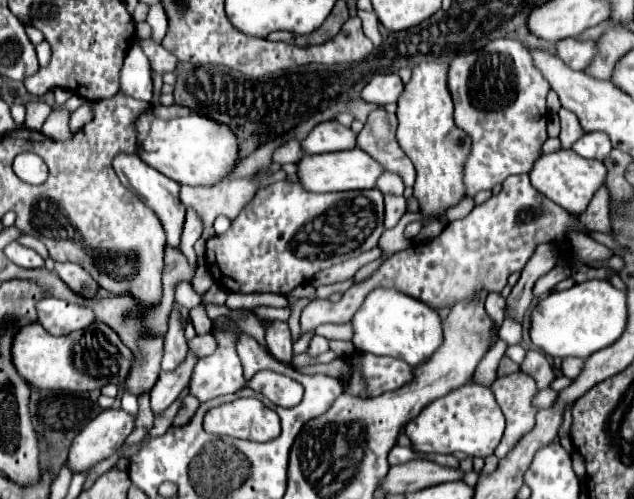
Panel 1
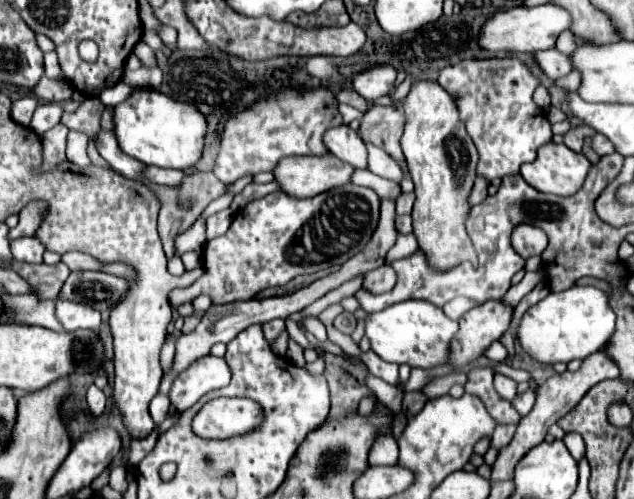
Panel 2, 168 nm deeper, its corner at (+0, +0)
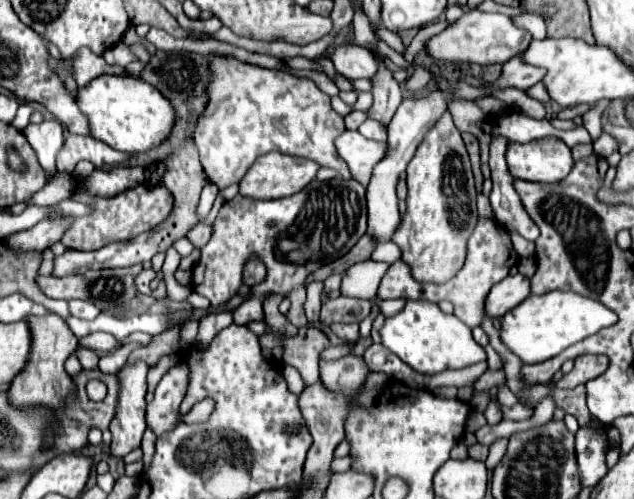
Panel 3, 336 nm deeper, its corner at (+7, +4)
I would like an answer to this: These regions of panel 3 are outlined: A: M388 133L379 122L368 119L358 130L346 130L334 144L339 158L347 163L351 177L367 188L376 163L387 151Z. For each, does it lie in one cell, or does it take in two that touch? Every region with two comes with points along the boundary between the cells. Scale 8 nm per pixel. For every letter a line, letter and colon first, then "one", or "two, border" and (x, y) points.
A: two, border (358, 129), (367, 138), (385, 142)

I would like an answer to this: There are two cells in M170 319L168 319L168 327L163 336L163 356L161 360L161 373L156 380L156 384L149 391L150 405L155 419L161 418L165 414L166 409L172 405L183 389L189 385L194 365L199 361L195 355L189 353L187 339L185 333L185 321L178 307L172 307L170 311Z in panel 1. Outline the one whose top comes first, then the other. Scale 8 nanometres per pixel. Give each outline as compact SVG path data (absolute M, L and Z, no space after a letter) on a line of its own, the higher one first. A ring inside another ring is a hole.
M172 307L168 319L168 327L163 336L163 356L161 371L171 372L185 361L188 356L188 345L185 333L185 321L178 307Z
M188 352L185 361L177 367L177 370L171 372L161 371L156 384L149 391L151 410L155 419L161 418L166 409L189 385L192 370L198 361L195 355Z

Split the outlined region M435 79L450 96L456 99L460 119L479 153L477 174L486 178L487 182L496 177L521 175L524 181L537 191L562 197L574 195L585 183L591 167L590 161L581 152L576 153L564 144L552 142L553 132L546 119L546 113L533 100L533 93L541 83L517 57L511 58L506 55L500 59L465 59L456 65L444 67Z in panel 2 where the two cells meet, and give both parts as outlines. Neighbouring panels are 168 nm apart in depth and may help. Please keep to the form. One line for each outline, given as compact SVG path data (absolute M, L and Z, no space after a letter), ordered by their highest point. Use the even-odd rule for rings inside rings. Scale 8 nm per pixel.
M506 55L503 58L465 59L456 65L449 65L438 72L435 79L450 96L455 98L460 119L465 124L479 153L477 174L491 182L493 179L519 175L522 164L530 163L537 157L542 145L552 142L553 132L545 112L534 103L533 93L541 86L537 78L517 58Z
M550 142L538 149L534 161L521 165L519 175L537 191L567 197L579 191L585 183L590 167L590 161L581 152L576 153L564 144Z

